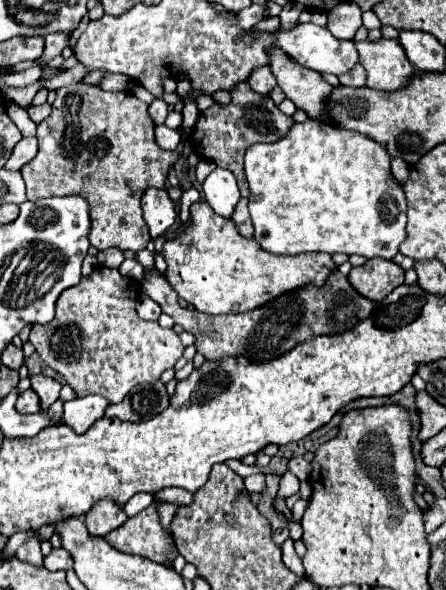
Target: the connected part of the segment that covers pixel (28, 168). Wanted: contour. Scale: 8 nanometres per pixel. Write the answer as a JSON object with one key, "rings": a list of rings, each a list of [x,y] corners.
{"rings":[[[71,83],[57,91],[51,115],[37,125],[39,153],[21,169],[27,183],[27,199],[37,201],[53,195],[79,195],[91,207],[91,245],[99,251],[117,247],[121,251],[141,251],[151,241],[141,213],[141,195],[147,187],[165,187],[165,179],[179,155],[163,151],[155,143],[155,123],[147,113],[147,105],[129,93],[107,93],[97,85]]]}

